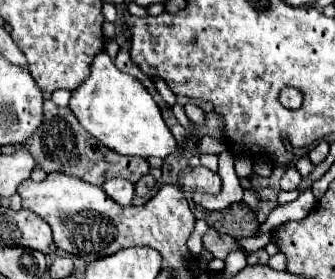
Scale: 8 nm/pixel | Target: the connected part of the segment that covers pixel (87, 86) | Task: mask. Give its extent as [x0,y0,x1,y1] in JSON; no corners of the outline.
[69,52,179,158]

